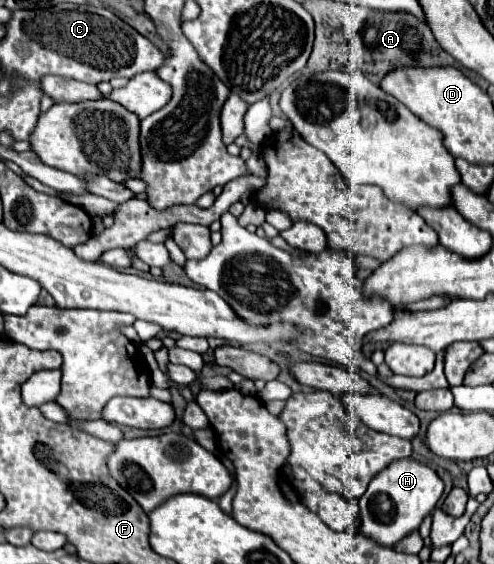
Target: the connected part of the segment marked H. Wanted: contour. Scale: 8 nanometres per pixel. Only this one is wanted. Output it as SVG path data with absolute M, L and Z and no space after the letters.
M413 457L395 459L369 481L367 491L359 499L361 527L351 533L363 533L385 547L393 547L401 537L419 529L423 517L435 509L441 493L443 481L431 467L415 461Z

